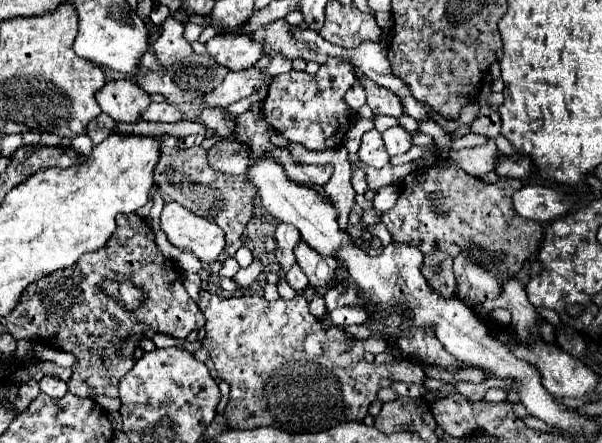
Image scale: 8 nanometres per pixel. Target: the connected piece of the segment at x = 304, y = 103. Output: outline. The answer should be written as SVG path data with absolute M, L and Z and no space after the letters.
M330 58L314 76L290 70L276 76L270 84L268 96L262 104L262 116L286 140L304 144L308 150L328 150L340 146L352 118L350 108L346 108L344 94L356 80L354 68L338 58Z

